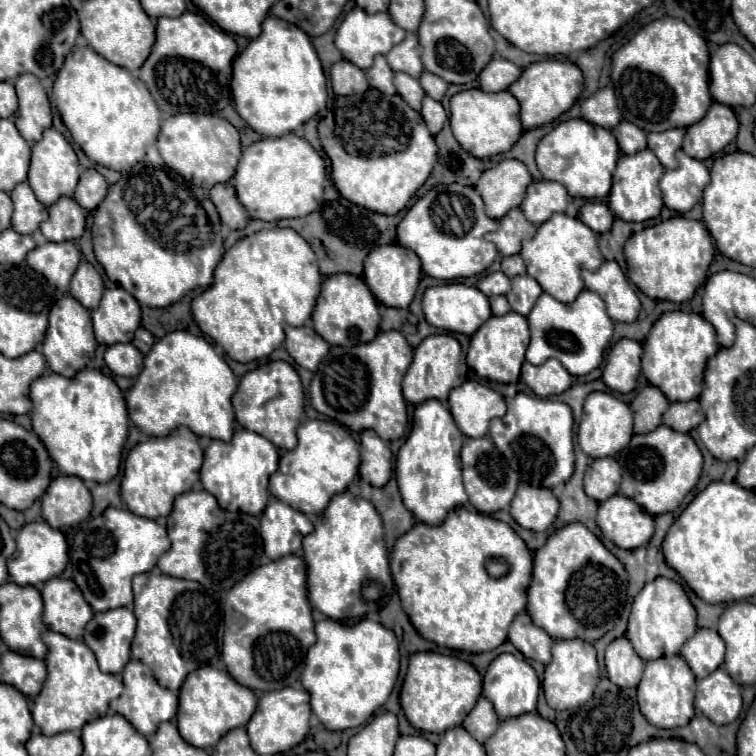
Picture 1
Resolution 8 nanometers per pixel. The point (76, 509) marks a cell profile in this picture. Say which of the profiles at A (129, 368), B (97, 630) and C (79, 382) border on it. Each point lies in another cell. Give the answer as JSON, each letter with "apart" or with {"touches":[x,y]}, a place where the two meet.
{"A":"apart","B":"apart","C":{"touches":[73,476]}}

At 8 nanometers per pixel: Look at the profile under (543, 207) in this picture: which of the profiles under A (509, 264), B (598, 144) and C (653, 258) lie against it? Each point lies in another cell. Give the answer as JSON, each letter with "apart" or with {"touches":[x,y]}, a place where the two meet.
{"A":"apart","B":{"touches":[559,184]},"C":"apart"}

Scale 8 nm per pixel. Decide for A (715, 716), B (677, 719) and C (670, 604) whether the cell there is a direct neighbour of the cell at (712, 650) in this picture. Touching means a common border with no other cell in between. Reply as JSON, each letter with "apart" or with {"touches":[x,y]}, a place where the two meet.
{"A":{"touches":[710,674]},"B":{"touches":[689,666]},"C":{"touches":[687,640]}}

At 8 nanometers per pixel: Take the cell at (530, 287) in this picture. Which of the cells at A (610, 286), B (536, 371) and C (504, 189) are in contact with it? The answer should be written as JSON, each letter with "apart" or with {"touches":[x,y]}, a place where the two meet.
{"A":"apart","B":"apart","C":"apart"}

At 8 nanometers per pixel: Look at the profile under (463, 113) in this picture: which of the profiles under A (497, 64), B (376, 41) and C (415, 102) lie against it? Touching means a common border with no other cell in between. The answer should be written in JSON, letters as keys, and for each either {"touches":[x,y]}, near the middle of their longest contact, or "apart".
{"A":{"touches":[491,93]},"B":"apart","C":"apart"}

